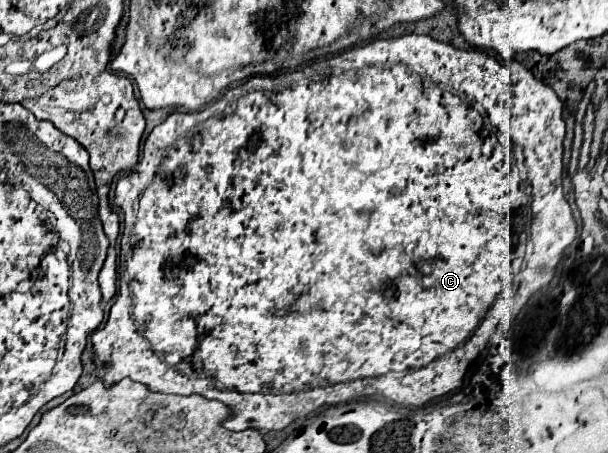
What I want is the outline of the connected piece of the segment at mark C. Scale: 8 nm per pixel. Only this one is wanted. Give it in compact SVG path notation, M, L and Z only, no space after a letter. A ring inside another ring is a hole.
M406 34L406 36L400 36L400 38L390 38L390 40L372 40L372 42L365 42L361 46L355 45L352 50L349 48L338 56L332 56L322 60L316 60L312 66L304 68L304 70L298 70L298 72L286 72L286 74L278 74L278 76L254 76L250 78L246 84L242 86L236 86L236 88L230 88L222 98L218 98L216 102L220 102L220 106L214 108L216 102L208 104L206 108L202 110L196 110L196 112L174 112L170 114L160 126L156 126L146 144L144 144L144 152L142 152L142 160L138 162L136 170L124 178L118 180L118 186L116 186L116 194L114 194L114 202L116 206L124 212L126 220L132 216L132 204L134 200L140 196L140 204L138 204L138 214L136 214L136 222L134 222L134 232L132 232L132 258L128 260L126 268L128 268L128 274L122 276L120 280L120 292L116 296L116 302L110 310L110 318L106 322L104 328L96 330L92 334L92 344L94 344L94 352L96 352L96 366L98 366L98 376L106 380L106 384L114 384L122 378L132 378L136 382L142 382L146 384L150 390L154 392L166 392L166 394L182 394L182 396L188 396L188 394L202 394L204 398L210 398L210 400L220 400L224 402L226 406L232 408L234 412L234 418L232 420L226 420L224 422L224 428L226 430L234 430L234 432L240 432L240 430L246 430L246 428L260 428L260 430L284 430L286 426L290 426L294 420L298 418L306 418L310 414L316 414L320 412L324 406L332 406L332 404L346 404L346 402L352 402L352 400L360 400L360 398L376 398L376 400L386 400L390 404L400 404L400 406L410 406L410 408L422 408L424 404L452 392L452 390L458 390L464 382L464 374L470 366L472 360L476 360L480 356L480 352L484 352L484 348L488 346L496 326L501 321L511 322L512 325L518 312L522 310L522 302L528 302L532 294L536 294L540 288L548 286L554 278L554 272L556 272L556 266L558 262L562 260L562 254L564 254L564 248L572 244L574 236L576 236L576 222L574 222L574 216L572 216L572 208L564 196L564 190L562 190L562 174L564 174L564 164L562 164L562 154L564 154L564 136L566 136L566 122L564 122L564 116L562 116L562 102L558 100L556 92L542 84L540 80L534 78L534 74L524 68L520 62L511 62L511 67L500 58L488 56L488 50L482 50L474 46L474 50L460 50L460 48L452 48L450 44L444 44L444 42L435 40L427 35L418 34ZM494 134L494 142L488 142L486 138ZM132 304L134 304L134 318L136 322L142 326L144 332L140 332L140 326L134 322L132 318ZM201 378L208 378L212 380L218 388L228 388L228 390L218 390L212 386L212 382L206 382ZM242 392L292 392L292 394L242 394Z

